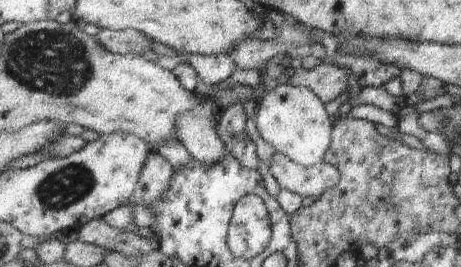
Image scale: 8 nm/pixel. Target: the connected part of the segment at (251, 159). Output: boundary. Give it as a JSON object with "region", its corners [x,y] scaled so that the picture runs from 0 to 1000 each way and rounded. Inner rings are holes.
{"region":[[[527,386],[503,390],[484,408],[471,453],[471,491],[495,566],[534,629],[555,629],[551,539],[534,498],[534,427]]]}

